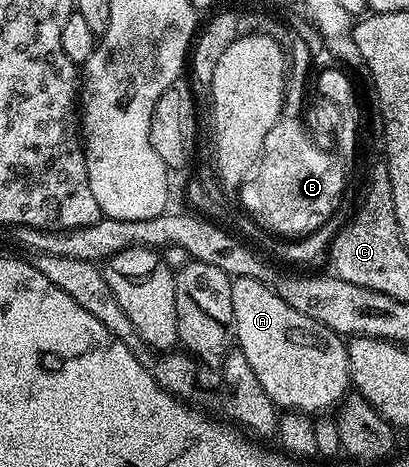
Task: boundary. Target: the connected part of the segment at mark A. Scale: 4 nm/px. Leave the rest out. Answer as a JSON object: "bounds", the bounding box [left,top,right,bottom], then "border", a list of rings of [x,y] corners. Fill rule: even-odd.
{"bounds":[231,279,351,417],"border":[[[235,279],[231,288],[238,350],[245,353],[245,361],[249,361],[253,373],[257,373],[257,381],[261,381],[261,389],[265,389],[267,396],[275,402],[276,408],[286,409],[288,412],[303,412],[310,417],[330,412],[327,410],[331,406],[332,410],[348,394],[351,381],[344,336],[305,317],[305,313],[297,313],[293,305],[286,303],[266,283],[256,279]]]}

